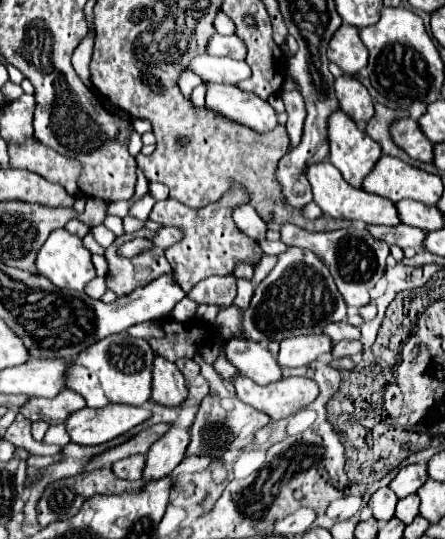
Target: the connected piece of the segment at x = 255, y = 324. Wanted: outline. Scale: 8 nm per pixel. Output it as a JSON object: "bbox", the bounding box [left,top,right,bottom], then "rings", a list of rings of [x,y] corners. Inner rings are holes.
{"bbox":[214,246,346,342],"rings":[[[290,246],[278,256],[274,270],[256,286],[246,310],[240,310],[234,304],[220,308],[214,322],[214,334],[222,340],[232,334],[242,334],[254,342],[280,342],[298,334],[322,334],[322,328],[328,322],[340,322],[344,316],[346,304],[326,264],[314,252]]]}

